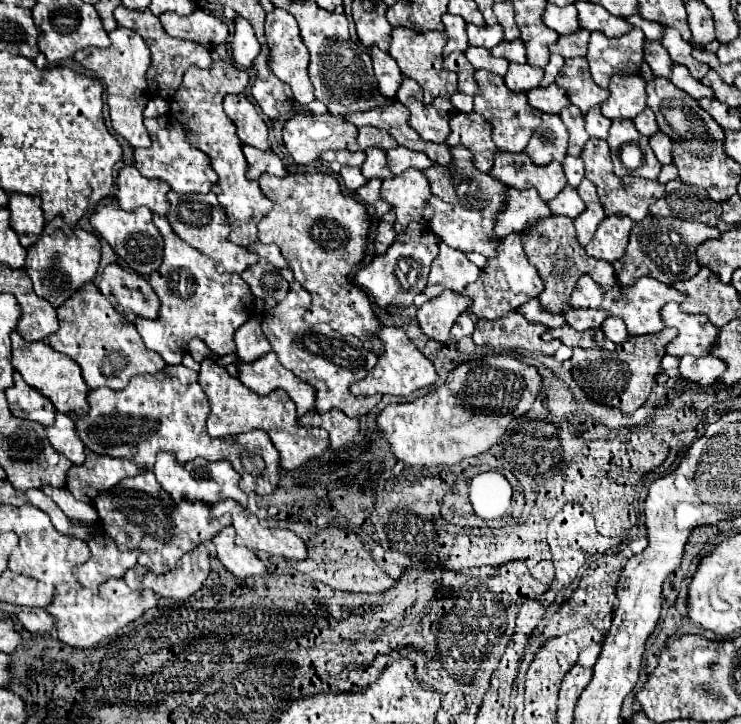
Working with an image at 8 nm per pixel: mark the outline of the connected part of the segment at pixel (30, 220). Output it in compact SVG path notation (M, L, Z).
M18 192L10 194L10 200L8 200L8 208L12 212L10 226L16 230L24 246L30 246L32 242L36 242L46 224L40 204L42 200L38 196L24 196Z

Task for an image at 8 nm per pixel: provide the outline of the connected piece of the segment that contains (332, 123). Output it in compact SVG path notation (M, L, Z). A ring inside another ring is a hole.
M294 114L286 124L284 124L284 146L290 152L290 156L298 162L298 164L308 164L320 158L320 154L324 150L342 150L346 148L348 142L354 142L358 134L358 128L350 122L346 122L340 116L332 116L332 114Z

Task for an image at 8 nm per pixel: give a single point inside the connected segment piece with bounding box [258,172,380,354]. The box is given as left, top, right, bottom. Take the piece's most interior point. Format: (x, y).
(322, 233)

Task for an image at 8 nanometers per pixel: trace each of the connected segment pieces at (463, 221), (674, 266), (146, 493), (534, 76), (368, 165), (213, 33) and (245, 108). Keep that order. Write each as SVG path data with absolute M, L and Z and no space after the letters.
M464 146L450 148L450 154L452 154L452 162L448 166L432 164L428 170L424 170L424 176L430 180L432 194L454 206L452 214L444 214L444 222L432 222L432 230L438 234L438 238L444 244L452 248L462 252L468 250L480 252L488 258L496 252L496 246L500 242L498 238L492 238L492 216L496 214L496 210L500 210L500 206L504 206L506 186L496 182L490 174L476 170L470 162L472 154Z
M648 216L648 218L634 224L632 234L630 234L628 252L624 254L624 260L614 262L616 278L626 286L636 282L640 276L652 276L660 282L688 280L698 270L696 256L692 254L696 250L696 246L708 238L718 238L718 236L720 236L718 228L712 228L712 226L702 224L702 222Z
M152 472L138 474L134 478L124 478L112 490L100 494L94 500L104 532L116 542L118 550L140 550L140 562L156 574L172 570L172 566L182 558L184 552L196 548L198 544L210 542L222 528L232 524L232 516L224 514L220 518L210 516L210 504L206 502L172 502L168 492L164 492L154 480Z
M510 64L508 74L504 76L504 82L510 90L526 92L526 90L540 86L542 74L544 74L542 68L536 68L536 66L530 66L530 64Z
M368 148L366 150L366 162L362 164L362 174L364 178L378 178L378 180L386 180L392 178L394 174L388 170L386 166L386 158L384 158L384 150L376 150L376 148Z
M196 10L188 16L180 16L176 12L160 14L160 22L170 36L200 42L208 50L214 50L218 44L226 42L228 26L212 14Z
M228 94L224 98L224 112L236 124L238 138L242 140L242 144L250 144L260 150L270 150L268 128L256 106L244 94Z

